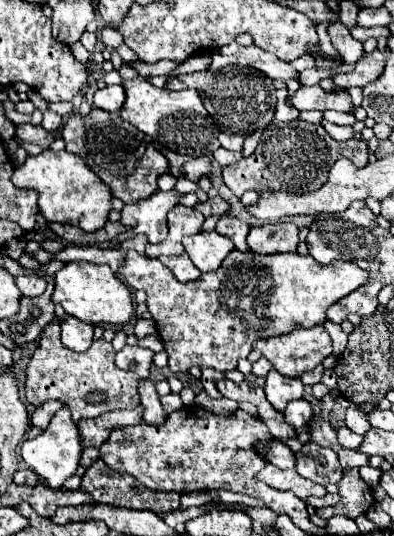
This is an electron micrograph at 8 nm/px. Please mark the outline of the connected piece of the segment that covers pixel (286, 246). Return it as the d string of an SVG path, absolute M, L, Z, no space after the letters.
M276 222L260 228L250 228L246 242L248 242L248 248L256 254L296 252L298 226L292 222Z

